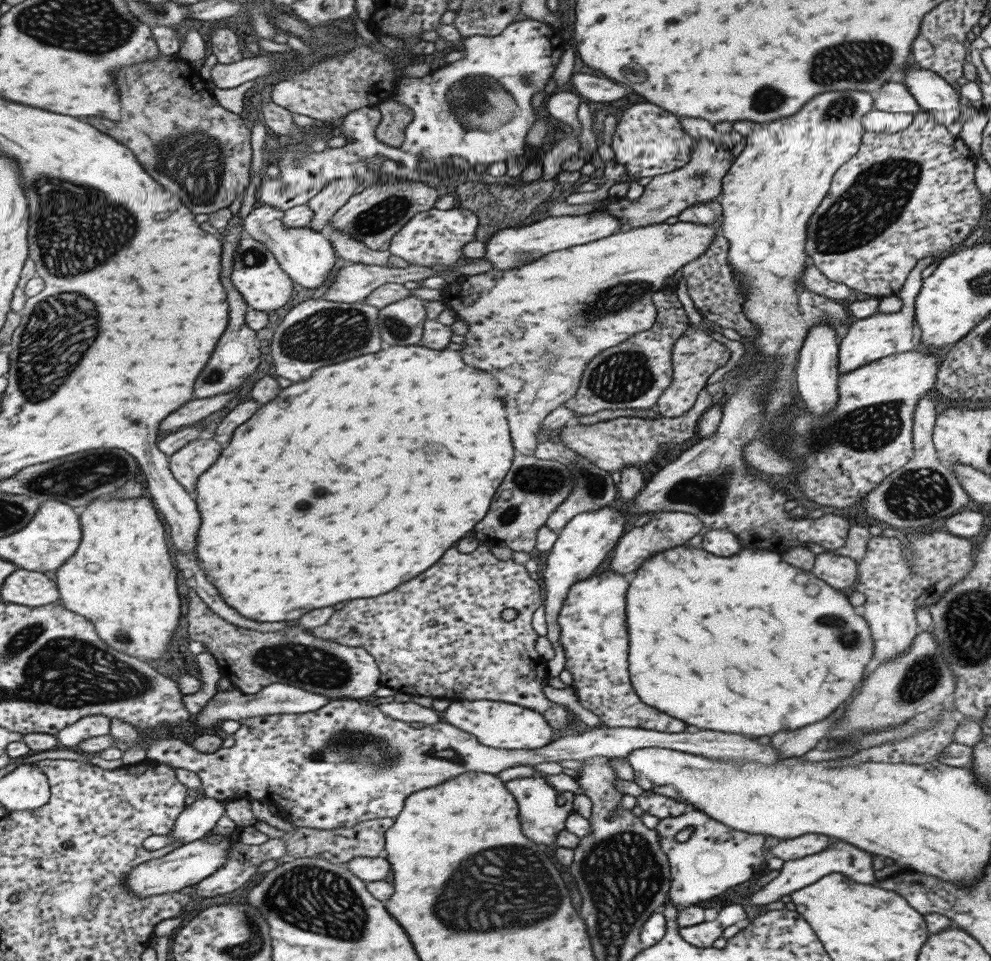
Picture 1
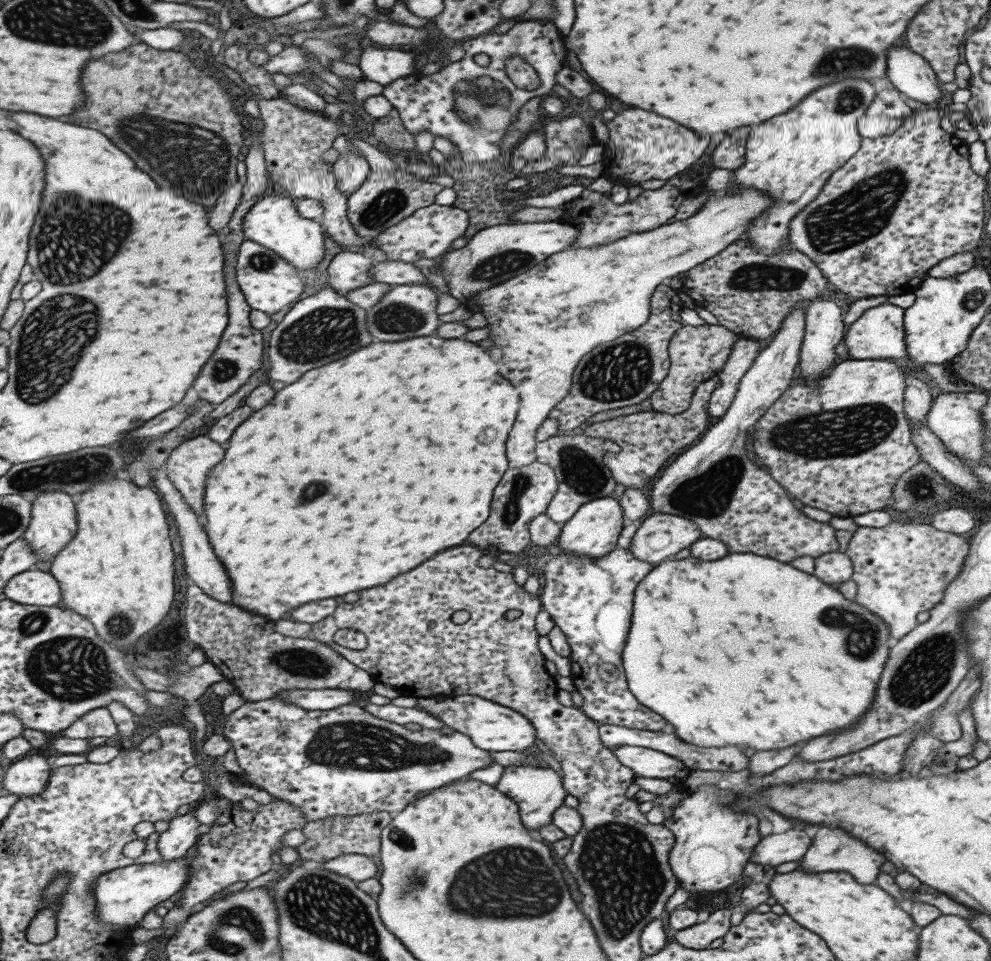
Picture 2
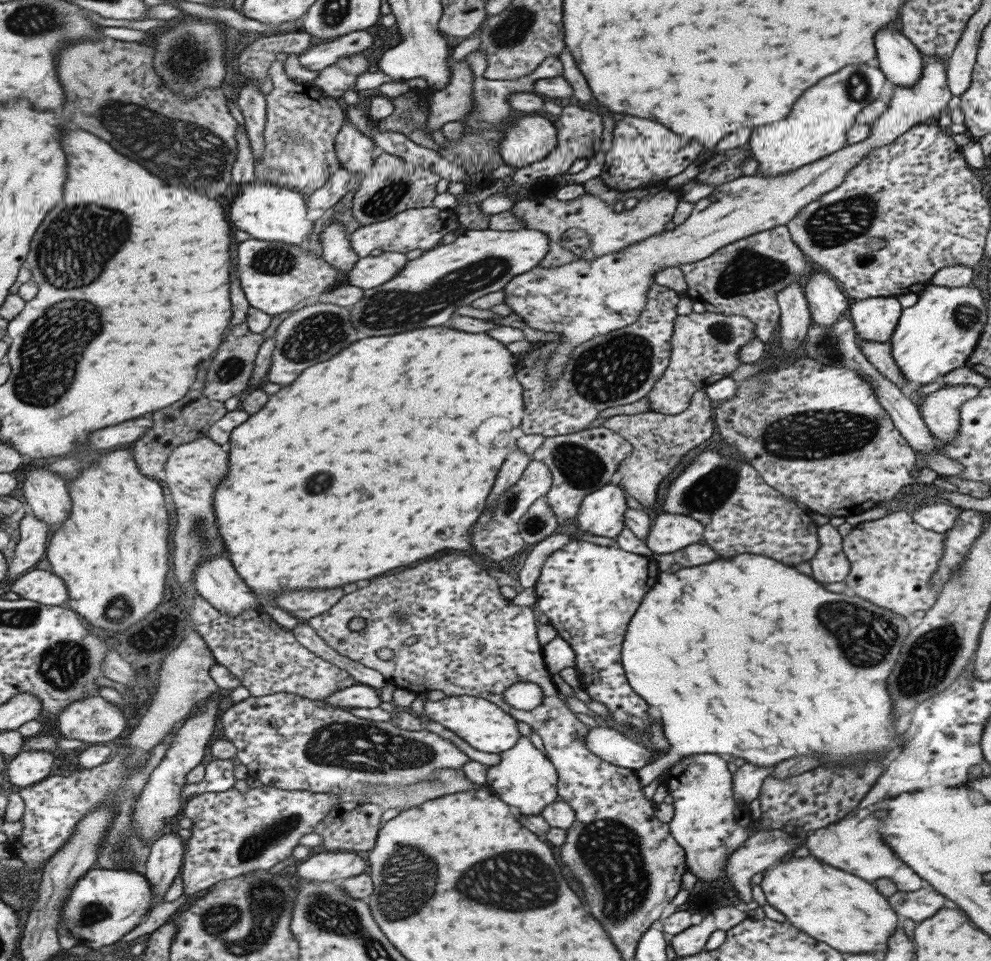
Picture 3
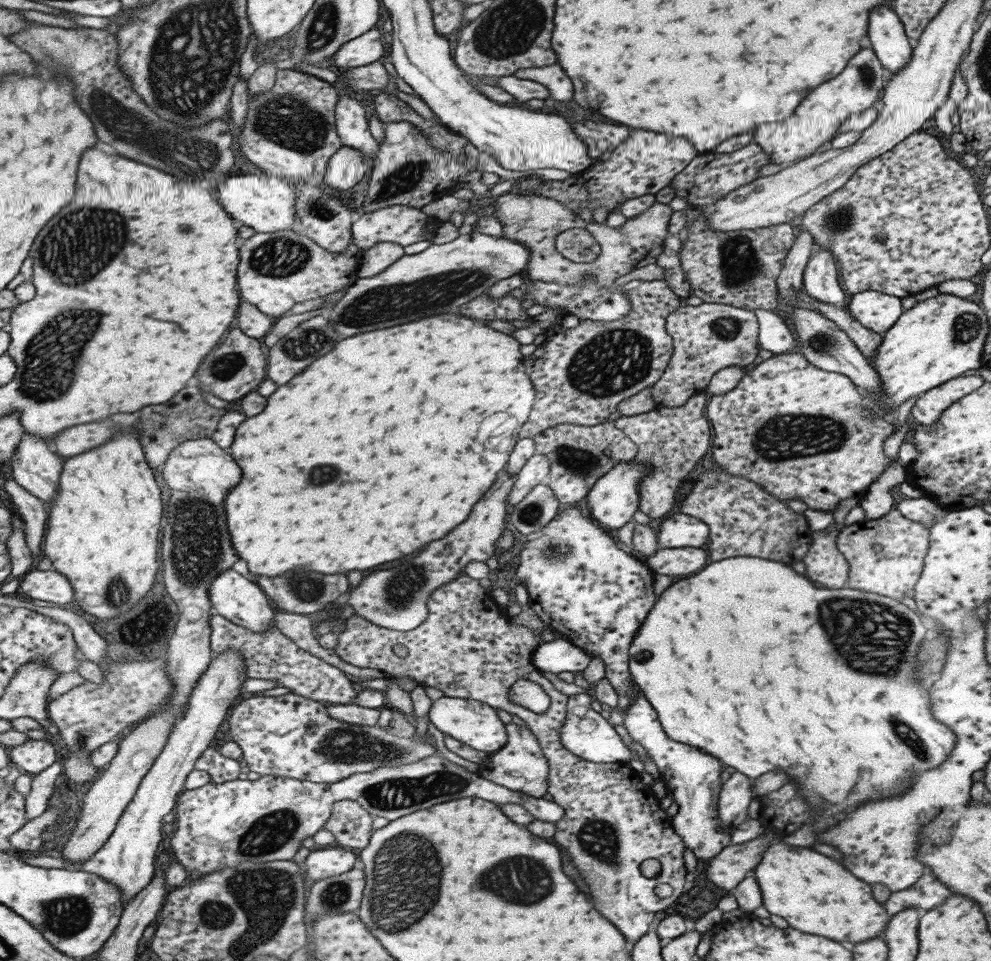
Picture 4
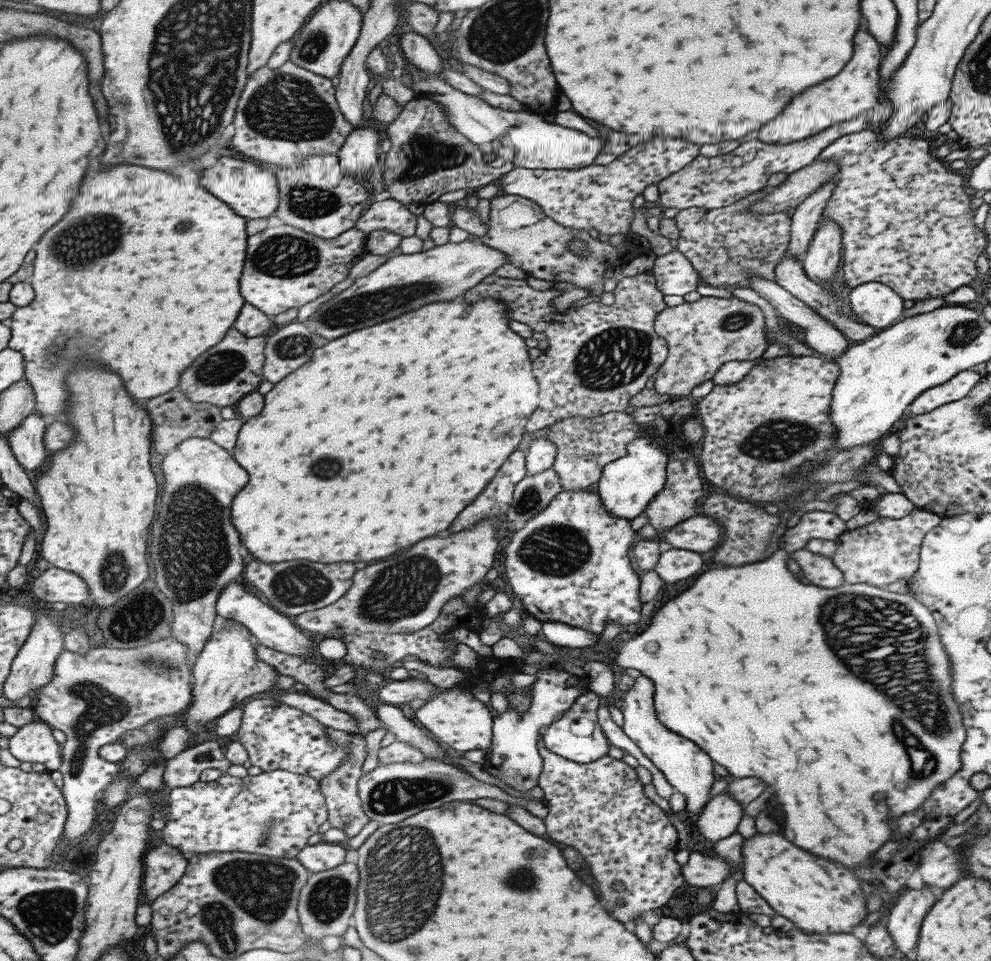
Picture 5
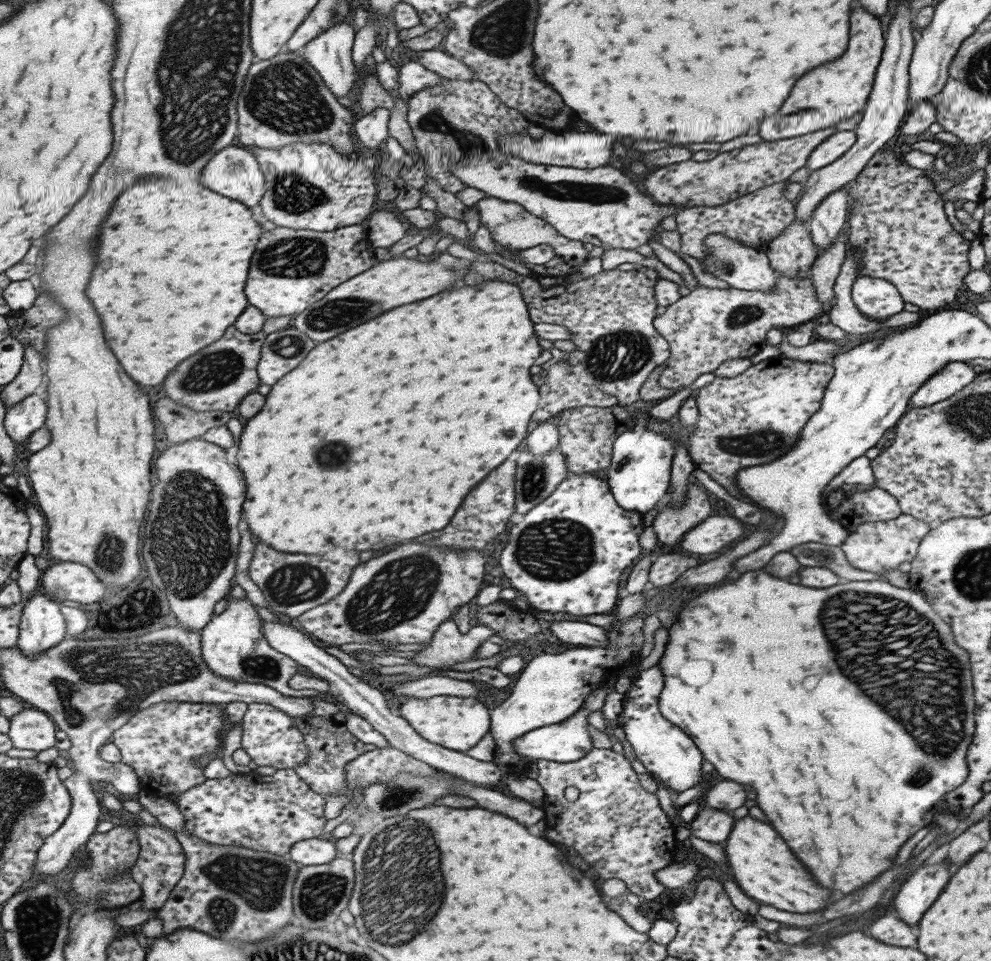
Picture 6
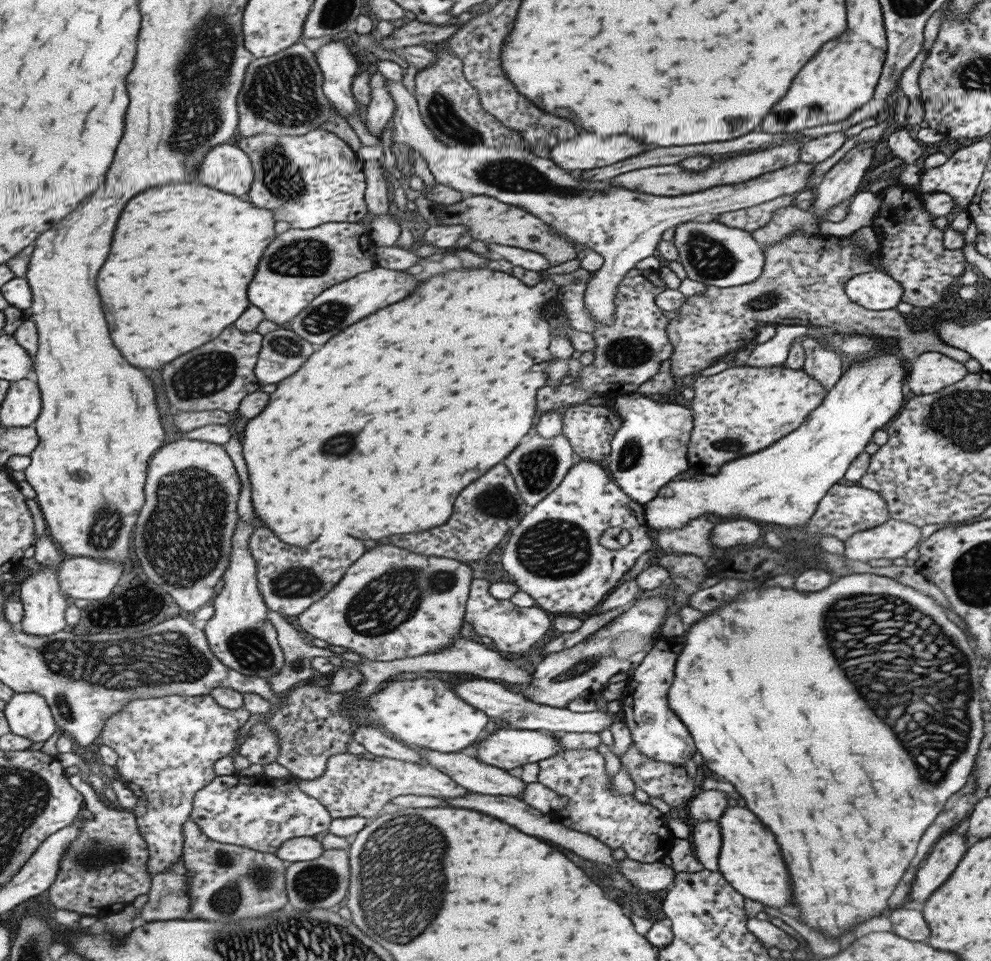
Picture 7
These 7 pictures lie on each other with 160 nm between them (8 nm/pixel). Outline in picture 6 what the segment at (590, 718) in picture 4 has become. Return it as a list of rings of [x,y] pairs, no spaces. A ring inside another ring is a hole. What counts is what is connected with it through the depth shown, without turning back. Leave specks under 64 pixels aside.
[[[599,686],[595,690],[592,690],[578,710],[565,720],[562,720],[560,723],[550,724],[549,726],[535,728],[535,730],[530,730],[518,736],[518,738],[512,742],[514,752],[519,756],[527,756],[532,762],[537,759],[551,760],[560,763],[571,763],[579,760],[585,753],[588,753],[589,750],[593,748],[590,743],[589,733],[587,733],[586,726],[588,722],[585,720],[586,716],[589,713],[600,710],[605,696],[607,696],[611,690],[611,687]]]

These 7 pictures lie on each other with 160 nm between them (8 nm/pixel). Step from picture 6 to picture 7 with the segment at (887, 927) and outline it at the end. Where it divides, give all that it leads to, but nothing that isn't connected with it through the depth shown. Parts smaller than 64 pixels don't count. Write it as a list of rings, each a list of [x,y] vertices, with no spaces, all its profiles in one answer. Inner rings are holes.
[[[893,908],[889,913],[891,932],[911,942],[926,942],[929,930],[923,920],[922,912],[915,909]]]

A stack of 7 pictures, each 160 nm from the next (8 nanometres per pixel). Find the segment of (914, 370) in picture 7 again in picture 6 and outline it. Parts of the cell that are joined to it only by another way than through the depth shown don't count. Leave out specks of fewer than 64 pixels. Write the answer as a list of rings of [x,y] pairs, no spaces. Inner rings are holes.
[[[948,362],[915,389],[909,400],[911,406],[923,408],[946,399],[969,384],[975,375],[972,367],[964,362]]]

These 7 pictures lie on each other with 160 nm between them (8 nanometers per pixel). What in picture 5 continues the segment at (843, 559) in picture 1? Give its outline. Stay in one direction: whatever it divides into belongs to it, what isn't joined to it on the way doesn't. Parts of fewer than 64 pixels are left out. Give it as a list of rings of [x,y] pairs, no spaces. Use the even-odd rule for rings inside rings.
[[[804,548],[793,551],[790,556],[798,564],[799,574],[803,574],[810,585],[837,588],[844,583],[841,572],[828,556],[811,554]]]

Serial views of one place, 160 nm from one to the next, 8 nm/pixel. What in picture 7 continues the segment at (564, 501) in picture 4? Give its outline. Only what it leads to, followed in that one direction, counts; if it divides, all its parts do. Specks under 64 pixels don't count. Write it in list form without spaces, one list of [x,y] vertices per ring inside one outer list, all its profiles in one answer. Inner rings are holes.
[[[611,404],[571,405],[562,409],[561,415],[562,436],[579,459],[597,462],[608,456],[610,442],[621,424]]]

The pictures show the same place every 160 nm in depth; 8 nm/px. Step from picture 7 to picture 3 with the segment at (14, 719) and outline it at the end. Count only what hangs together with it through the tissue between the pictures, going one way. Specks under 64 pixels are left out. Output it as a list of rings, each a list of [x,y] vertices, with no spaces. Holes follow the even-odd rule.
[[[19,751],[7,765],[7,778],[12,785],[30,787],[47,778],[53,755],[50,751]]]

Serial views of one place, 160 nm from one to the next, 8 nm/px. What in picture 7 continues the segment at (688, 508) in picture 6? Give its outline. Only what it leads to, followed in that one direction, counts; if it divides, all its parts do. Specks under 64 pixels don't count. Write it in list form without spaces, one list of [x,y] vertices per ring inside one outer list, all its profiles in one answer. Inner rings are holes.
[[[699,518],[699,520],[691,520],[691,524],[685,524],[685,528],[682,526],[678,530],[670,530],[670,528],[657,530],[655,542],[666,554],[689,554],[711,561],[707,560],[715,552],[715,546],[709,542],[711,528],[713,524],[709,520]]]

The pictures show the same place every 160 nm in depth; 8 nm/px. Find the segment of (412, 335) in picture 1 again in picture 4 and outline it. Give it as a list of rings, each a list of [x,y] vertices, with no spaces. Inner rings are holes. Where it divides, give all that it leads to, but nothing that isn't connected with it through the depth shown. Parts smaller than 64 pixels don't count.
[[[473,231],[463,236],[457,235],[457,238],[451,242],[431,244],[417,254],[400,256],[379,274],[367,278],[356,277],[346,287],[343,296],[332,304],[326,321],[337,334],[345,338],[345,336],[353,336],[359,332],[369,332],[369,330],[397,326],[403,322],[413,322],[417,318],[435,316],[441,312],[455,312],[457,306],[483,294],[498,280],[509,278],[513,274],[522,274],[527,261],[527,248],[514,240],[507,240],[501,236],[487,236]]]

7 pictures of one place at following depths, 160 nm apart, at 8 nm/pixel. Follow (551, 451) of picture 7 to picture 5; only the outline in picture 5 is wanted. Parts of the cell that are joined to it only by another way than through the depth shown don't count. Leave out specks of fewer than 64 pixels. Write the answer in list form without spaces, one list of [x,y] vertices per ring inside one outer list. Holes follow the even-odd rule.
[[[547,468],[533,476],[523,476],[512,492],[512,502],[503,518],[508,521],[525,522],[541,510],[547,508],[558,492],[561,483],[552,468]]]

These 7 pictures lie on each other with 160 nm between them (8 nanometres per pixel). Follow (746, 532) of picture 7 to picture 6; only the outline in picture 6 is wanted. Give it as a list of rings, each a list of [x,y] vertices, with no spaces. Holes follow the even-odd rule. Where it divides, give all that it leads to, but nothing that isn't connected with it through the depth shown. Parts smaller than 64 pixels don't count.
[[[711,516],[690,528],[680,539],[681,548],[695,554],[713,554],[725,544],[739,540],[743,536],[743,526],[735,518]]]

